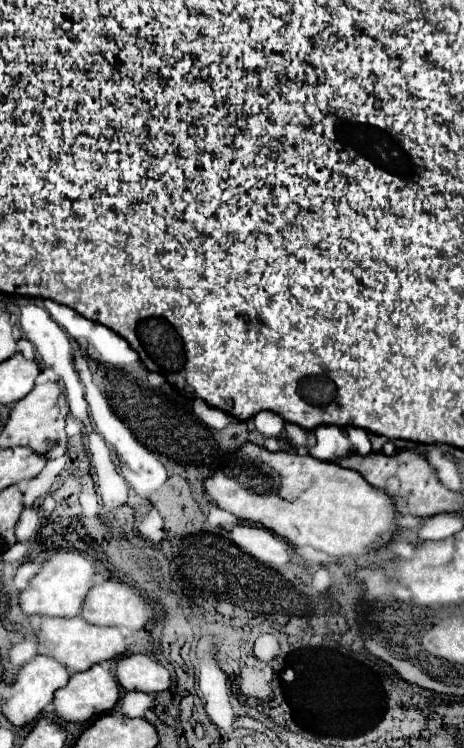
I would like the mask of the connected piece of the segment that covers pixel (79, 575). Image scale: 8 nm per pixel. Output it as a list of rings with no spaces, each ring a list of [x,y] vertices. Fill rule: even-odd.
[[[55,552],[41,568],[41,572],[31,580],[31,584],[19,594],[21,610],[41,616],[61,616],[61,618],[73,618],[81,614],[81,606],[85,602],[87,592],[93,586],[95,566],[91,560],[81,556],[79,552]]]

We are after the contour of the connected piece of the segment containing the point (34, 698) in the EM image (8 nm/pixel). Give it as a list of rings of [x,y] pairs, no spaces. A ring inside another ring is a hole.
[[[35,656],[31,662],[27,662],[23,668],[21,668],[21,674],[17,676],[13,688],[13,698],[9,698],[5,704],[3,704],[3,714],[15,724],[15,726],[25,726],[25,724],[31,724],[39,714],[41,710],[53,702],[53,694],[55,690],[63,688],[71,678],[71,672],[67,670],[67,666],[63,666],[61,662],[57,662],[55,658],[51,656]]]

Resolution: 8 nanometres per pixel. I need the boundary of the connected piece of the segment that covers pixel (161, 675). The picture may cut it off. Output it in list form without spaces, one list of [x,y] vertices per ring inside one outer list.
[[[133,654],[117,662],[117,680],[125,690],[165,692],[171,686],[171,672],[145,654]]]

